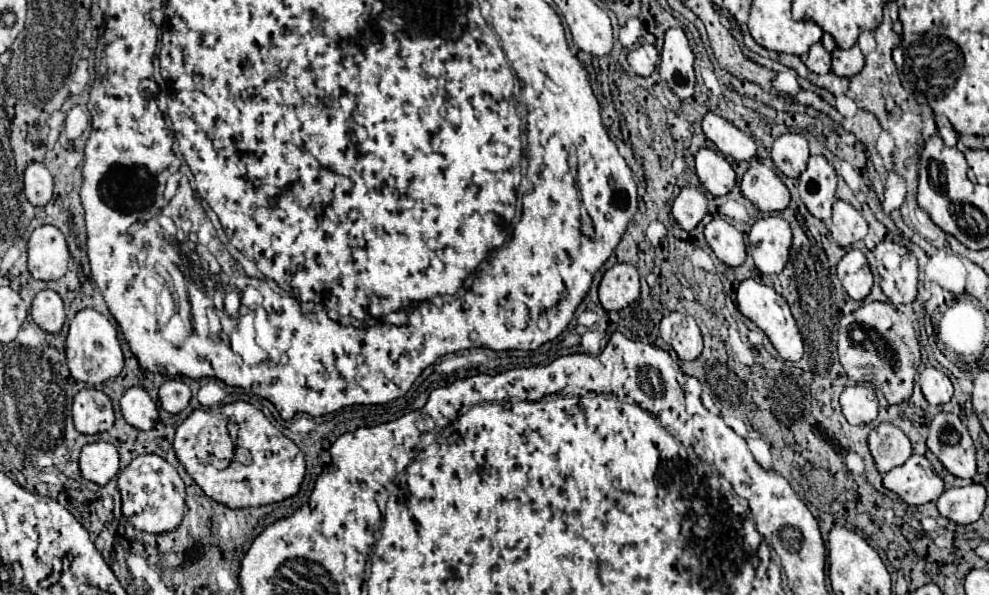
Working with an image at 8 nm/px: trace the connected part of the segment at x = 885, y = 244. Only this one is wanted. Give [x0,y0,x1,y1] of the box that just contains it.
[874,240,918,304]

